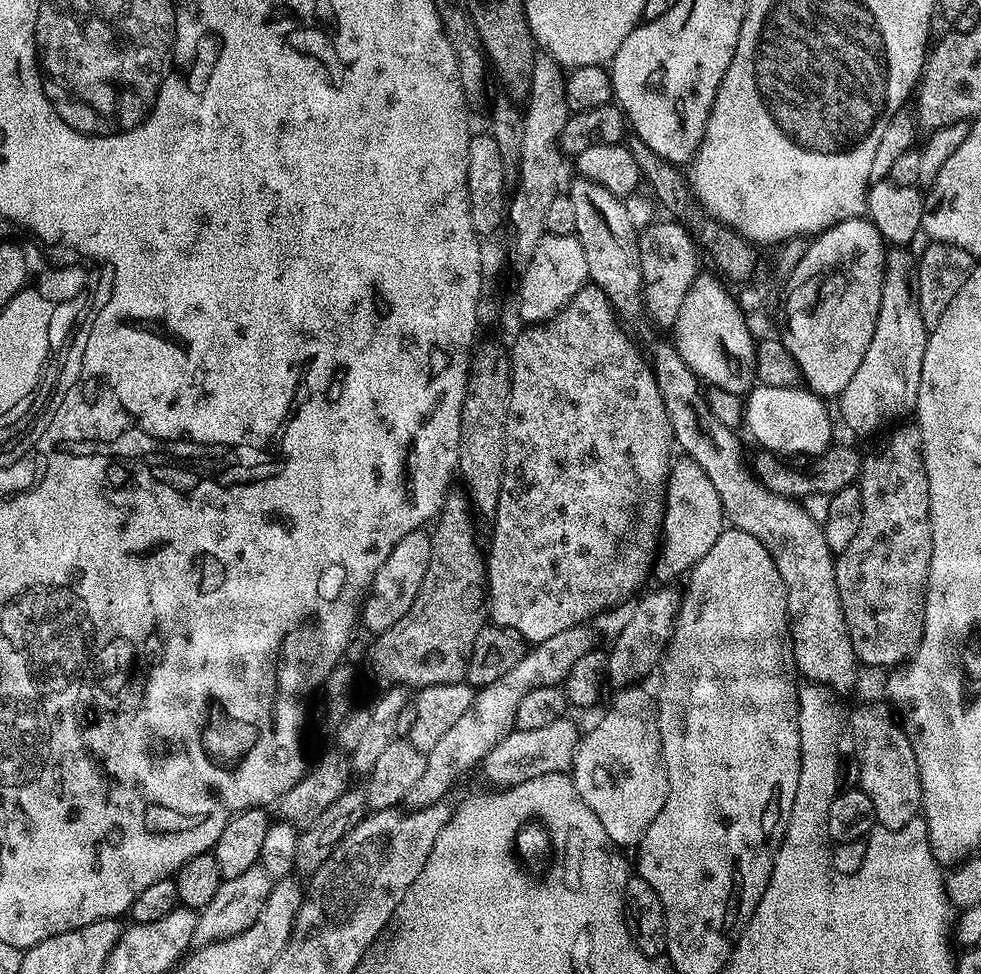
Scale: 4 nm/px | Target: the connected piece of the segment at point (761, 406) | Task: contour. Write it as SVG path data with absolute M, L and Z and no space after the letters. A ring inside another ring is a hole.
M761 384L753 387L743 401L742 424L762 447L769 448L769 453L784 458L815 458L833 443L832 420L823 404L821 397L813 395L804 386L779 388Z

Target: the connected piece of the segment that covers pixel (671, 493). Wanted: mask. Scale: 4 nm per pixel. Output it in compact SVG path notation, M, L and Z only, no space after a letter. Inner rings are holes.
M687 458L671 465L666 479L666 491L662 496L664 519L662 521L662 543L654 556L654 576L660 582L676 582L680 576L691 572L692 567L702 558L714 542L718 542L721 532L725 531L726 521L718 490L706 478L702 466Z

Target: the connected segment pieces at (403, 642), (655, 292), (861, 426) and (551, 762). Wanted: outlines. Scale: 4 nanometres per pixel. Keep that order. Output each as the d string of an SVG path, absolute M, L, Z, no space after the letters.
M449 491L444 498L444 505L441 506L438 519L435 521L436 529L431 529L432 537L432 559L430 570L424 573L424 581L418 590L418 598L414 598L414 606L410 606L410 610L406 610L406 614L402 618L398 618L398 622L394 622L394 626L390 626L385 632L379 633L375 637L376 640L372 644L372 649L368 652L368 664L372 667L372 672L380 680L385 680L384 684L403 685L412 690L429 688L430 686L442 686L443 684L461 683L468 675L468 660L472 656L472 647L474 646L478 634L486 627L486 560L482 555L482 548L476 545L476 530L472 526L473 509L470 507L469 498L463 491Z
M668 222L665 228L654 227L645 227L638 236L640 272L644 275L642 304L646 312L652 315L654 323L671 329L676 323L682 298L686 296L701 271L700 260L696 257L698 247L691 233L682 224Z
M896 246L885 253L878 324L861 365L838 397L843 422L858 434L870 434L892 420L890 423L899 421L898 418L909 415L916 407L928 329L917 306L917 264L904 264L900 268L900 256L907 251Z
M568 719L555 720L539 730L513 730L503 736L482 761L484 776L492 783L489 785L497 789L513 788L522 782L530 782L530 778L542 778L542 774L567 773L582 739L581 729L576 729L575 722Z

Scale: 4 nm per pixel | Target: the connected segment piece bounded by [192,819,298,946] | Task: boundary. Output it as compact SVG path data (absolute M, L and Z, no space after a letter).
M281 819L269 823L258 862L254 862L254 866L246 870L246 874L238 874L238 878L230 878L220 883L218 894L214 894L210 906L199 909L193 945L213 944L249 928L254 918L258 918L258 910L262 910L266 898L270 898L274 886L278 886L278 882L282 882L287 876L293 875L296 866L294 850L297 846L298 829L295 824Z

